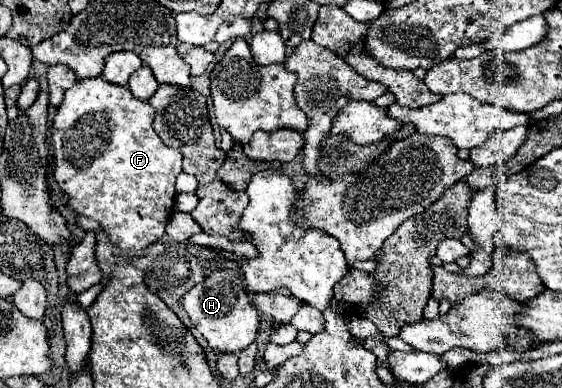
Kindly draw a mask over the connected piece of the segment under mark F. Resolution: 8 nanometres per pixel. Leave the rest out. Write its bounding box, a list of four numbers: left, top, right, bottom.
[52,76,182,248]

